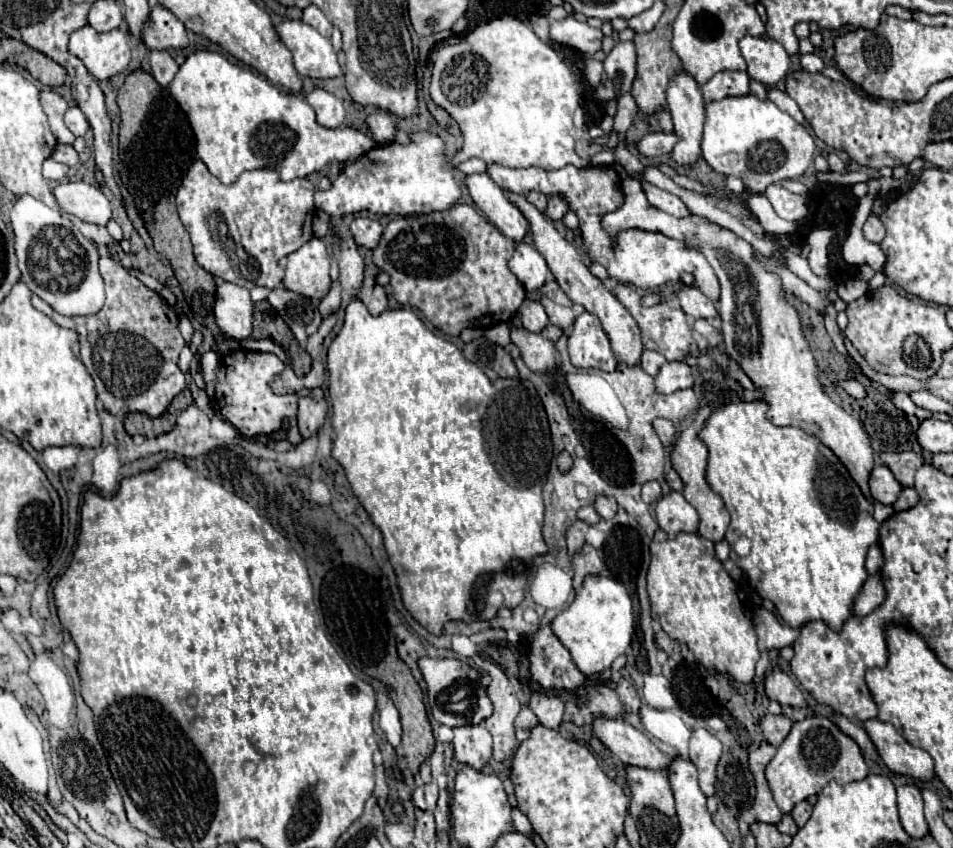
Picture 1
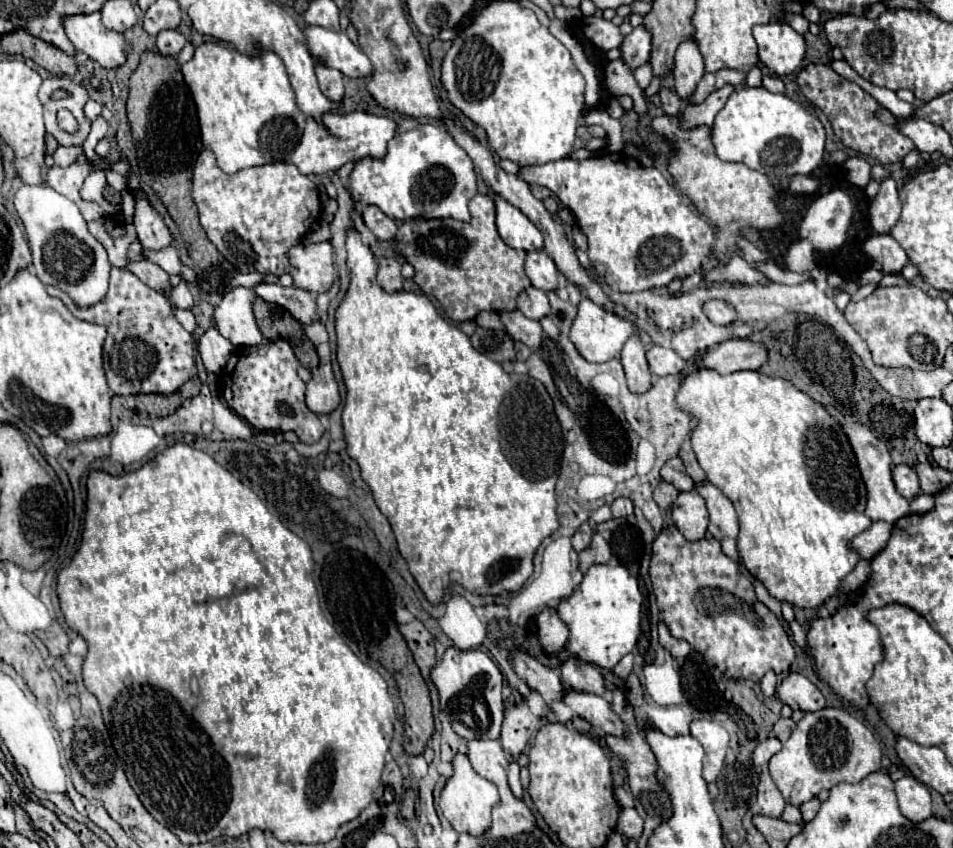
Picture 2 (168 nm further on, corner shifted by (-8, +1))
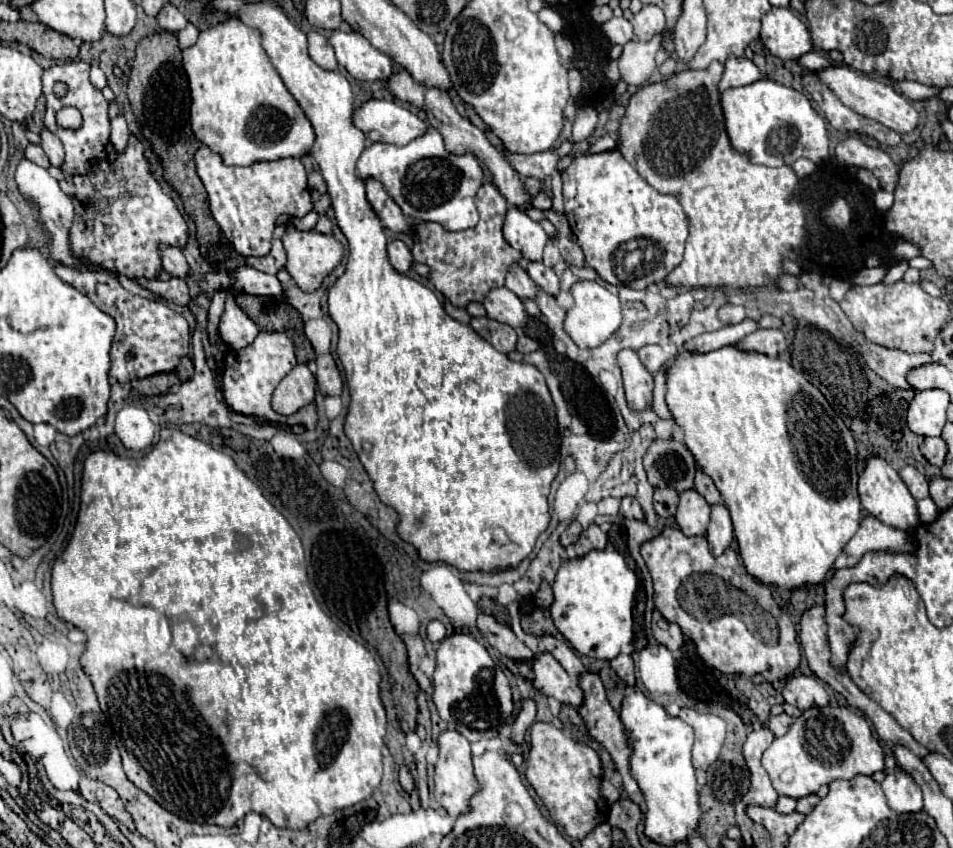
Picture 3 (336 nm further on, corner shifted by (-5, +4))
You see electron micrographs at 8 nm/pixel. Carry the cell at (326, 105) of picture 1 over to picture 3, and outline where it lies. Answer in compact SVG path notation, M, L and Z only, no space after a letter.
M308 32L308 52L310 52L310 58L318 66L322 66L324 70L336 70L338 68L334 50L320 32Z

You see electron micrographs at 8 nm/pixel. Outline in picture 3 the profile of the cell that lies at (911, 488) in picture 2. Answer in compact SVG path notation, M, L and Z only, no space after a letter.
M904 466L900 470L900 478L904 480L904 484L910 490L912 498L922 500L922 498L928 496L928 478L924 474L920 474L914 466Z

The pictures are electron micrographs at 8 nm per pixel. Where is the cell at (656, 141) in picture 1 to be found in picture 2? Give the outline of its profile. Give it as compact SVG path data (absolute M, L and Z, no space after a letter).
M725 85L723 89L717 89L715 93L711 93L701 105L687 105L683 109L683 117L681 117L681 125L685 129L693 129L699 125L713 125L715 115L723 109L727 97L735 91L737 87L733 85Z

